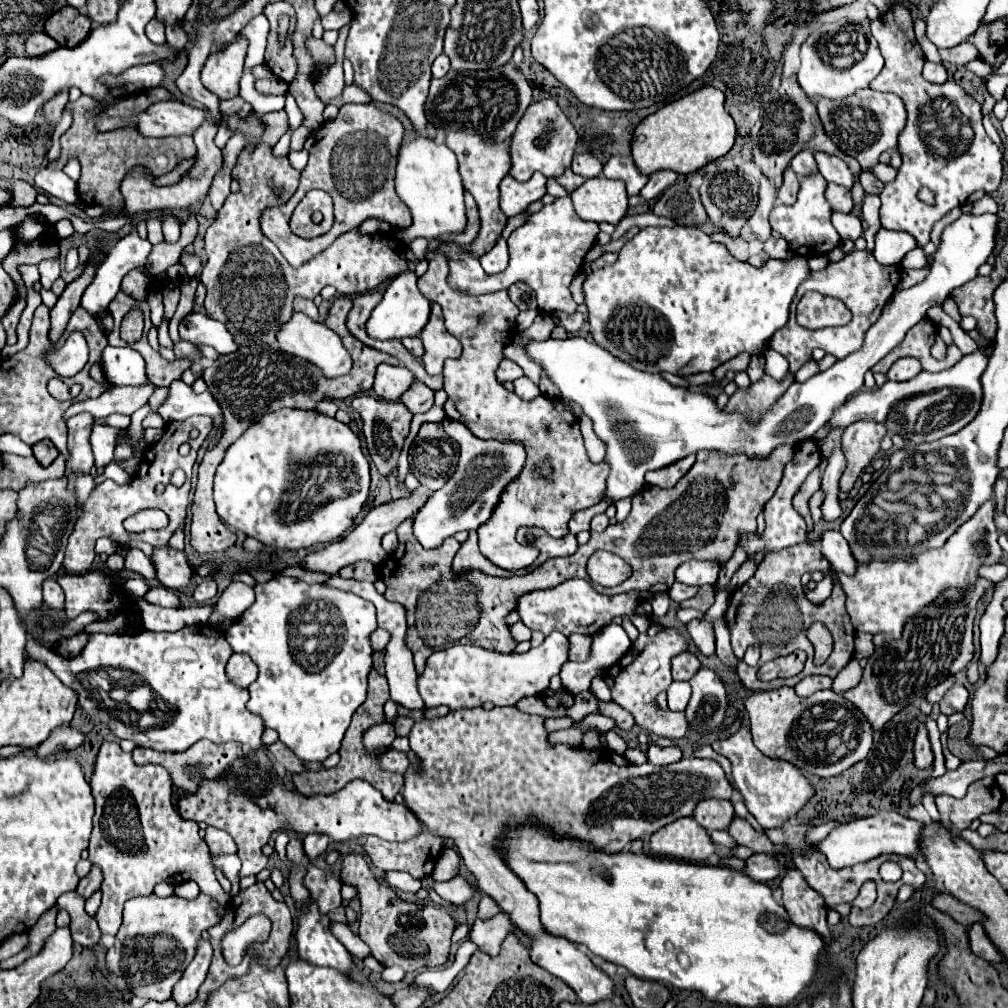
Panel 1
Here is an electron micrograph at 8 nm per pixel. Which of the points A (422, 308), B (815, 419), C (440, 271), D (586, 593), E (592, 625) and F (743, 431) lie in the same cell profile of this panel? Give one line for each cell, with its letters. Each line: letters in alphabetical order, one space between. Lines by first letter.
A
B F
C
D E

